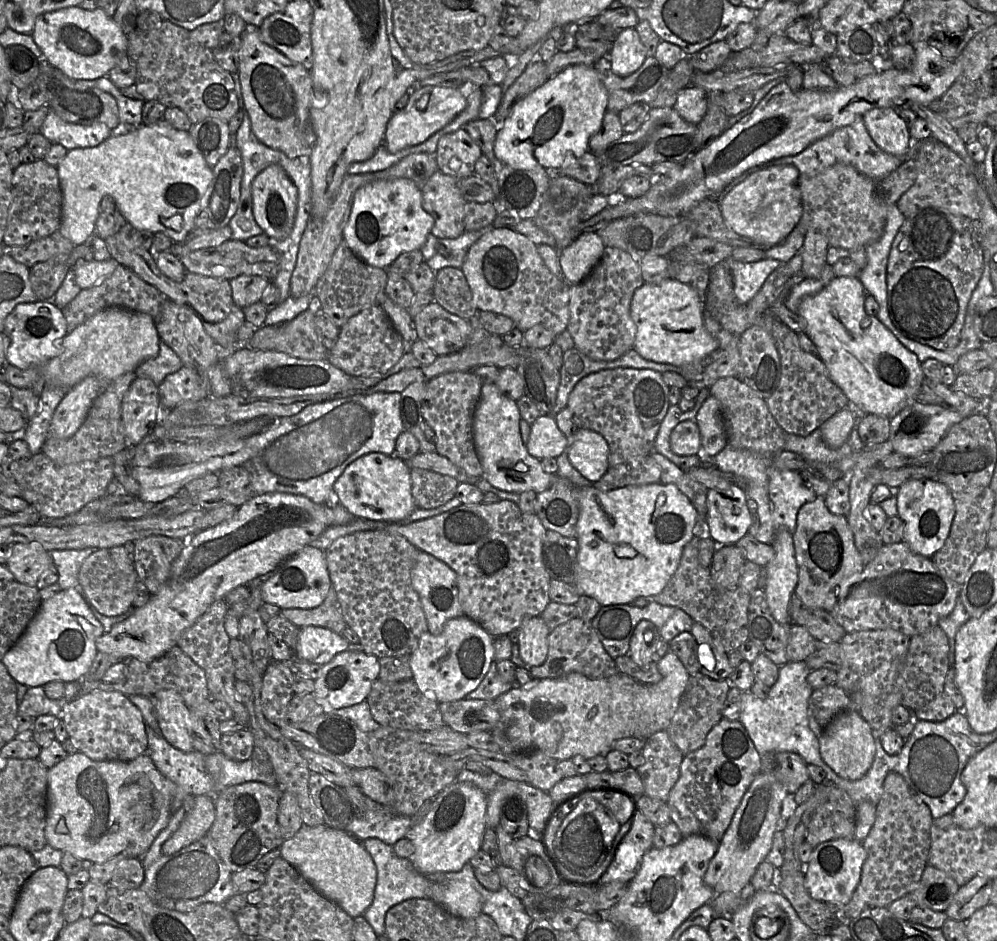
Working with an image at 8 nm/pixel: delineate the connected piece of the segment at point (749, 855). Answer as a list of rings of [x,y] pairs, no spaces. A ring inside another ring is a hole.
[[[760,772],[755,777],[737,807],[703,877],[704,883],[716,894],[739,893],[751,882],[759,864],[766,861],[772,848],[773,835],[787,795],[786,789],[773,776]]]

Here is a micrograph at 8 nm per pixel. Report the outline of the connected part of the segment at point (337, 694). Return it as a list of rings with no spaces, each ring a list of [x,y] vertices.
[[[346,650],[321,666],[313,691],[316,699],[328,709],[349,707],[366,700],[380,671],[379,658],[363,651]]]

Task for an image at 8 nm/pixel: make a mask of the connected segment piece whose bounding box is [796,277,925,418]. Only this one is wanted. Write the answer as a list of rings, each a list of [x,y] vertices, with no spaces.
[[[834,277],[818,293],[804,297],[796,313],[805,320],[805,334],[816,346],[830,378],[845,393],[850,404],[863,414],[891,418],[916,400],[925,376],[918,357],[903,347],[876,317],[866,313],[864,300],[865,289],[858,277]]]

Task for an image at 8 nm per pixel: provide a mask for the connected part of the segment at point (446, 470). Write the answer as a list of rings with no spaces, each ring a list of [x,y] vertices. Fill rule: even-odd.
[[[419,452],[408,461],[405,461],[410,469],[421,468],[434,471],[442,475],[455,478],[458,483],[469,483],[475,485],[479,477],[472,477],[460,467],[454,465],[450,460],[436,452]]]

